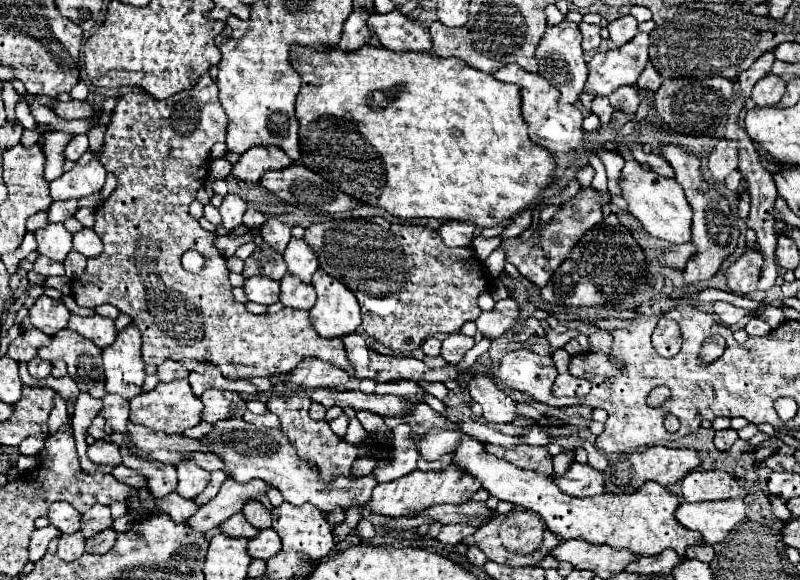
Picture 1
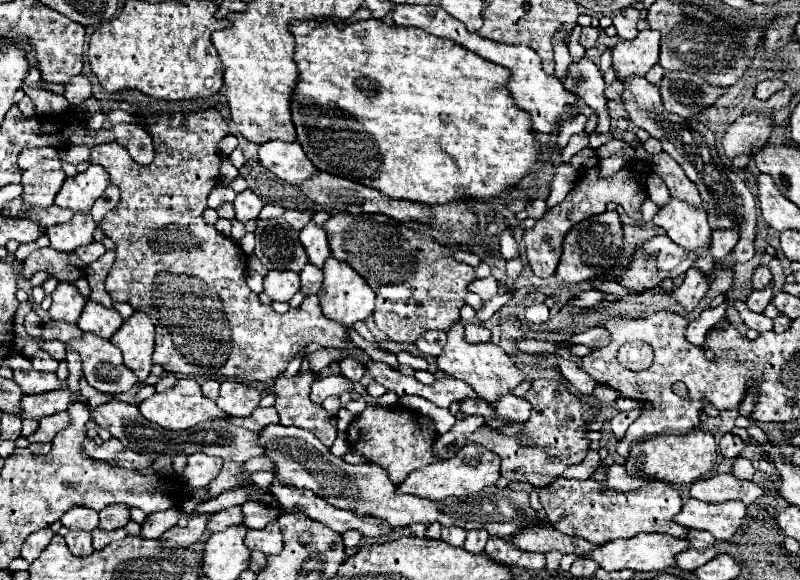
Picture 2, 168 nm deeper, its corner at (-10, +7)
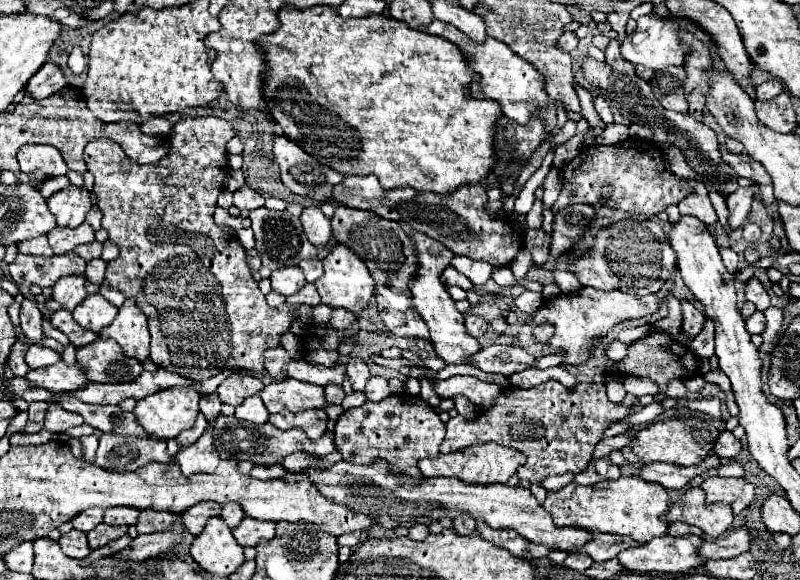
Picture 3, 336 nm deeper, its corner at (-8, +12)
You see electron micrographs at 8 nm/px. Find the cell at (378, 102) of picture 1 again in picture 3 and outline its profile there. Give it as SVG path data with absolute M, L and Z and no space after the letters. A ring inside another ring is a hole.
M284 6L282 10L278 10L278 20L280 20L280 28L268 36L260 36L258 48L264 52L264 88L262 88L262 96L266 98L266 110L272 116L272 120L276 124L280 124L282 134L286 134L286 138L290 138L292 142L298 142L298 146L302 146L302 150L306 150L306 154L314 156L318 162L334 168L340 174L358 174L358 176L368 176L374 174L378 176L380 184L390 190L390 188L402 188L402 186L410 186L418 192L434 192L434 194L448 194L454 192L458 186L462 184L476 184L480 182L488 170L492 170L492 166L496 164L494 158L494 124L500 118L500 106L498 102L492 100L474 100L468 94L468 82L474 78L474 74L470 74L470 68L466 66L464 56L460 54L458 46L424 34L420 30L412 30L406 26L406 22L398 22L390 16L362 16L362 18L342 18L334 8L330 6L314 6L314 8L294 8L294 6Z

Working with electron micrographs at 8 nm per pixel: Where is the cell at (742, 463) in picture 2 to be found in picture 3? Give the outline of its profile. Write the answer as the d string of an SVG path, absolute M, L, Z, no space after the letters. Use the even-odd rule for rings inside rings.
M726 462L718 468L718 476L744 476L744 466L740 462Z

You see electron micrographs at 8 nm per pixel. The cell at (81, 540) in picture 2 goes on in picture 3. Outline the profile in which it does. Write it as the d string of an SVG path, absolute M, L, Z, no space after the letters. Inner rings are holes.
M70 530L68 534L64 534L60 540L58 540L62 552L70 558L86 558L92 550L88 546L88 538L84 532L80 530Z

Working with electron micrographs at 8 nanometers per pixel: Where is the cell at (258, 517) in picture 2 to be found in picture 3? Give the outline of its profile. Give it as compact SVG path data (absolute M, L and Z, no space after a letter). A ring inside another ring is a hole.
M224 504L218 516L220 516L230 528L236 528L236 526L240 524L240 520L244 518L244 510L242 510L242 506L238 506L238 504Z

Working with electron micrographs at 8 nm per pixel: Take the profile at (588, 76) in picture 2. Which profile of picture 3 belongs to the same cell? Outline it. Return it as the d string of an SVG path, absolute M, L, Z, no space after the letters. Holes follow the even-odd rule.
M602 96L594 98L594 106L596 106L596 112L598 112L598 116L602 118L604 124L612 124L612 122L614 122L614 118L612 118L612 110L610 110L608 102L606 102Z

